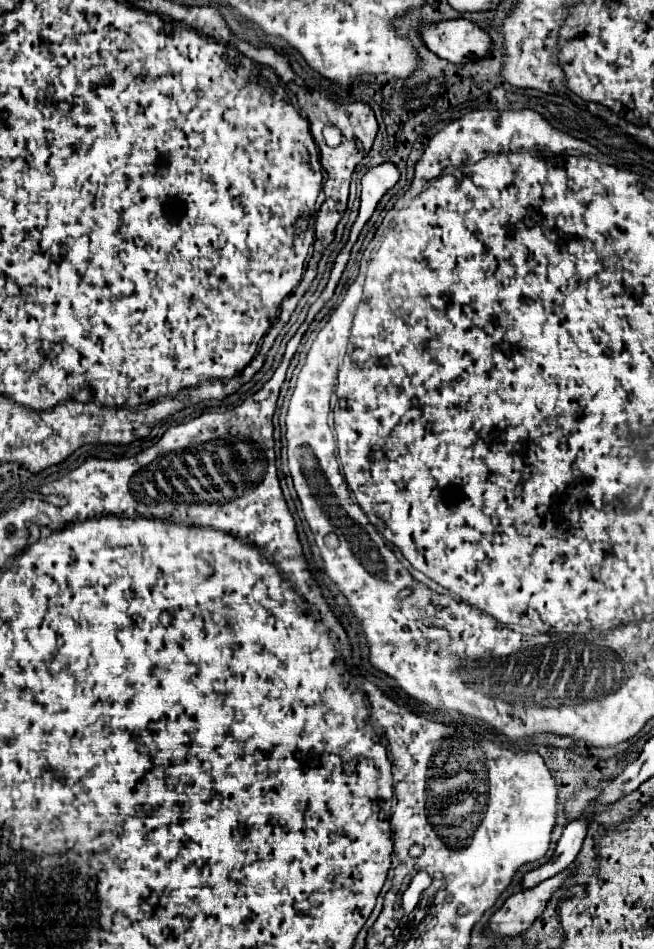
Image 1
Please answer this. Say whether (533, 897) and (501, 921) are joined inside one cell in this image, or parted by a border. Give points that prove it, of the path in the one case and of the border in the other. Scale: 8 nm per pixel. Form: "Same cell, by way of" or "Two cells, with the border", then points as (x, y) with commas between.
Same cell, by way of (504, 919)

